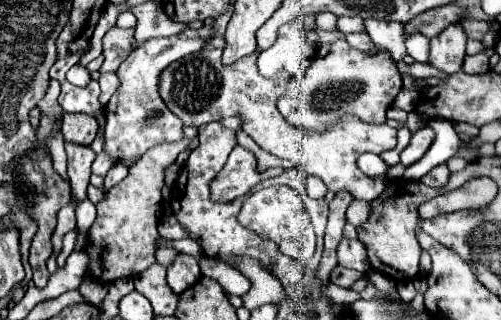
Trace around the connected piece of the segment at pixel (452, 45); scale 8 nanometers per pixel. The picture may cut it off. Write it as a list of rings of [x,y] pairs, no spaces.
[[[451,24],[451,28],[431,38],[429,64],[433,64],[437,70],[445,74],[459,72],[465,58],[465,42],[467,42],[467,36],[461,24]]]

